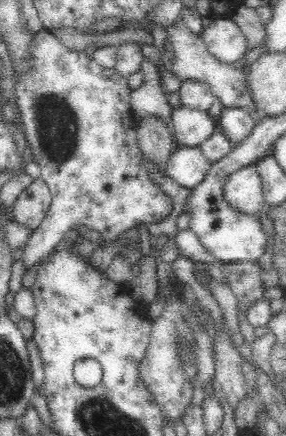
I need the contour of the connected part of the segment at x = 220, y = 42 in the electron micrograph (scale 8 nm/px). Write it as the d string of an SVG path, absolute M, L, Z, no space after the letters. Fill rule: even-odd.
M212 16L212 20L203 31L202 42L215 59L237 65L246 54L245 35L229 16Z

